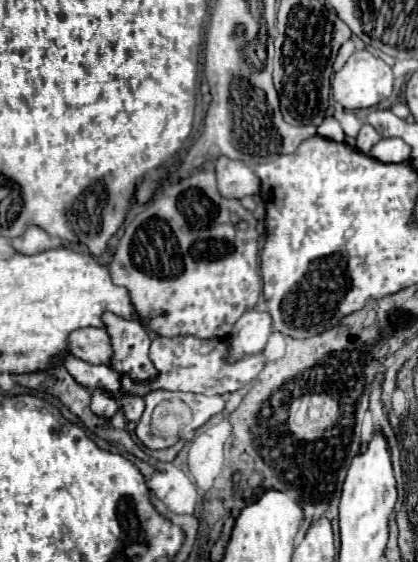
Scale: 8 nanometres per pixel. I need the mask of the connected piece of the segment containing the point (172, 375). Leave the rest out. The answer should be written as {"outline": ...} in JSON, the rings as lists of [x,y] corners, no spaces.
{"outline":[[[153,337],[151,343],[151,359],[159,371],[159,377],[151,383],[133,383],[129,377],[121,379],[123,391],[147,395],[153,389],[167,389],[167,391],[191,391],[201,395],[225,395],[231,391],[241,389],[245,383],[253,381],[261,369],[263,355],[245,357],[239,363],[227,361],[227,345],[223,339],[201,341],[195,337]]]}

